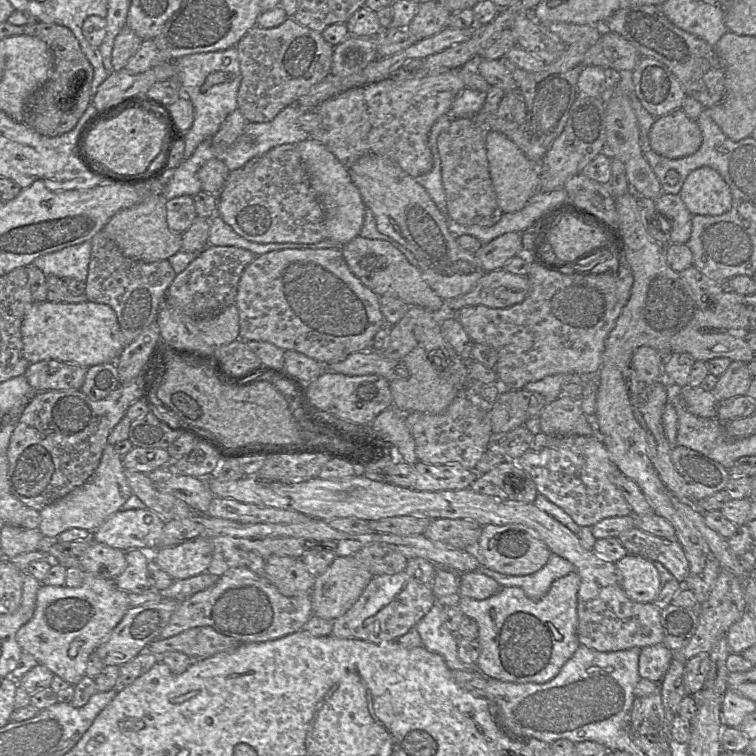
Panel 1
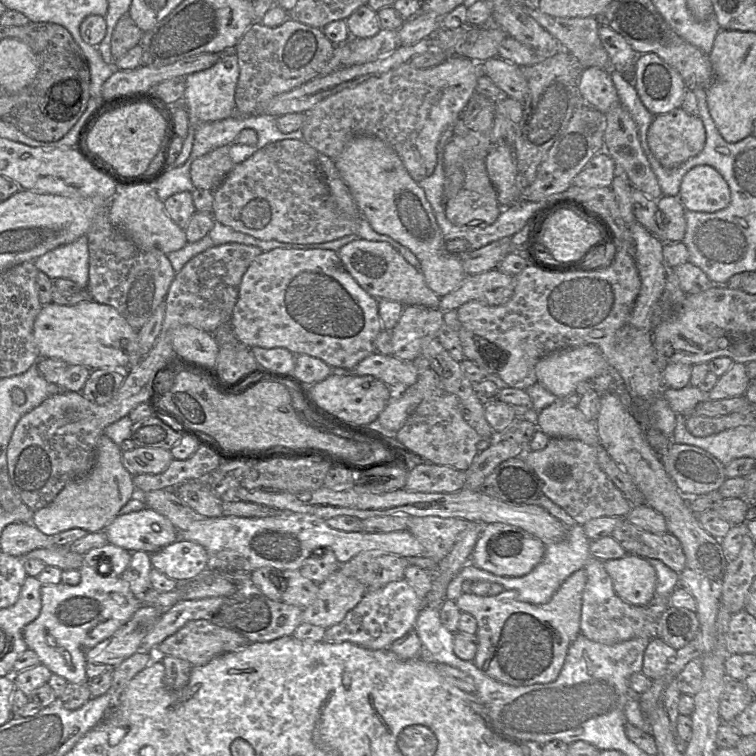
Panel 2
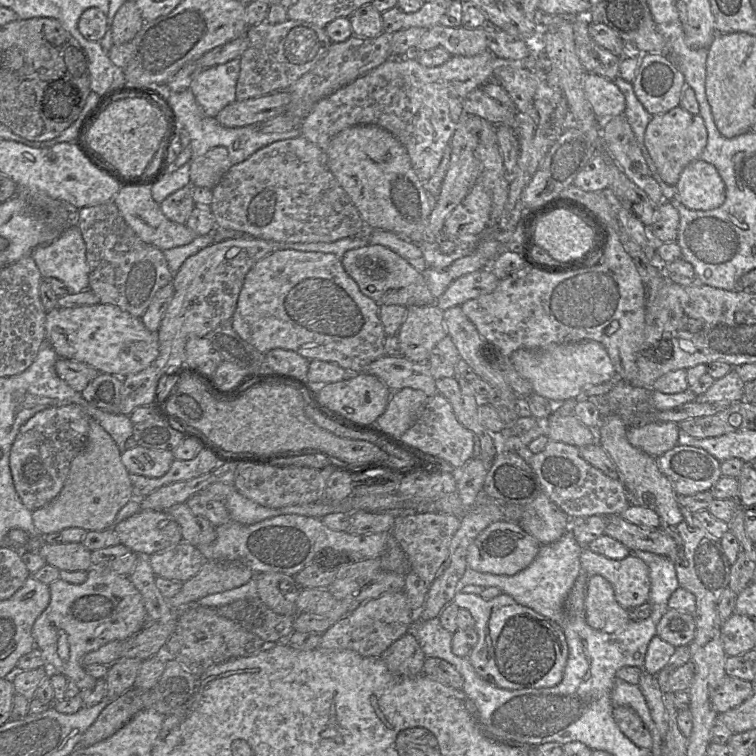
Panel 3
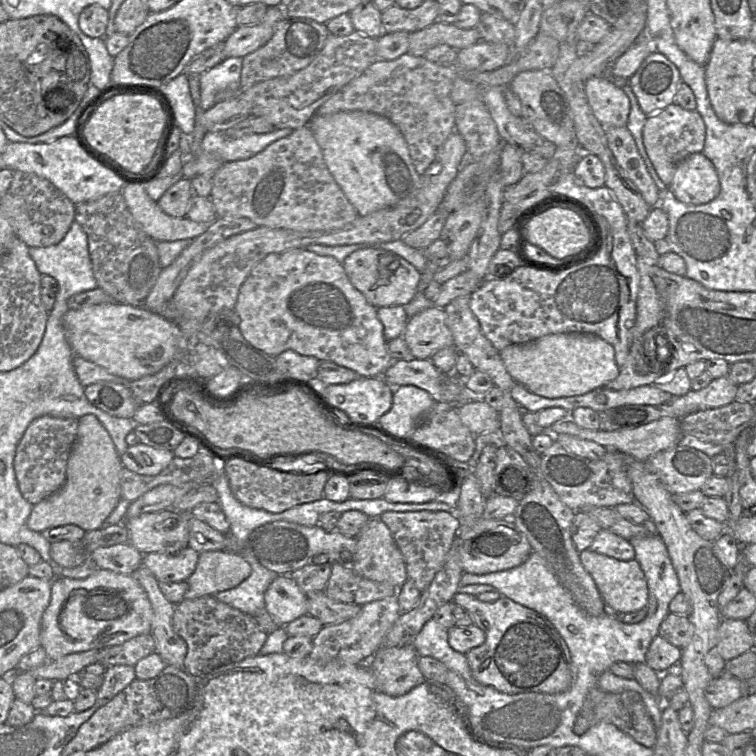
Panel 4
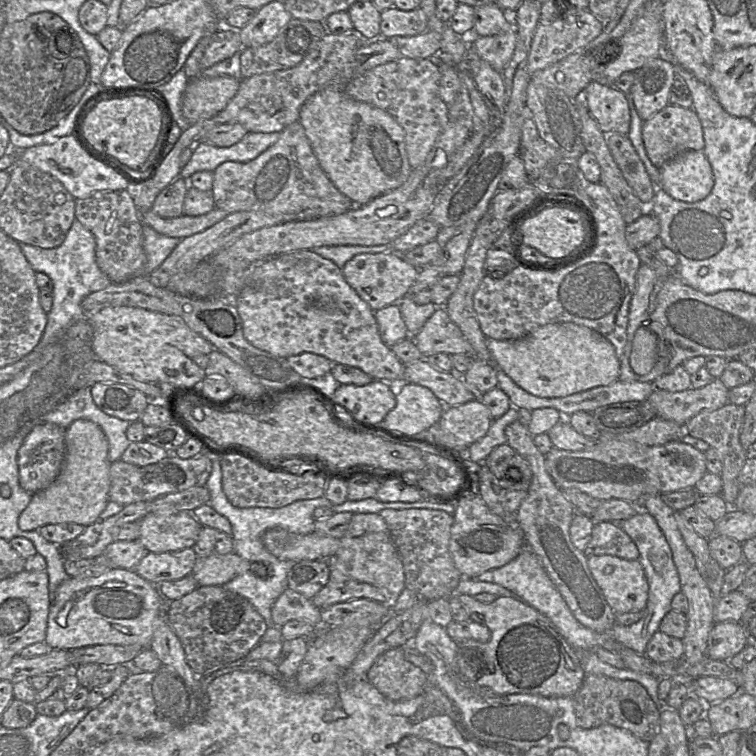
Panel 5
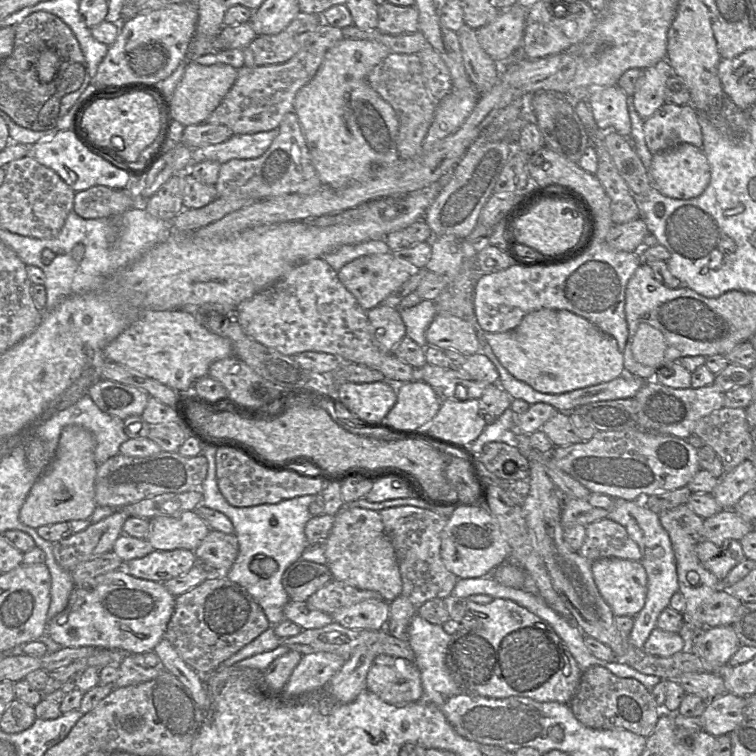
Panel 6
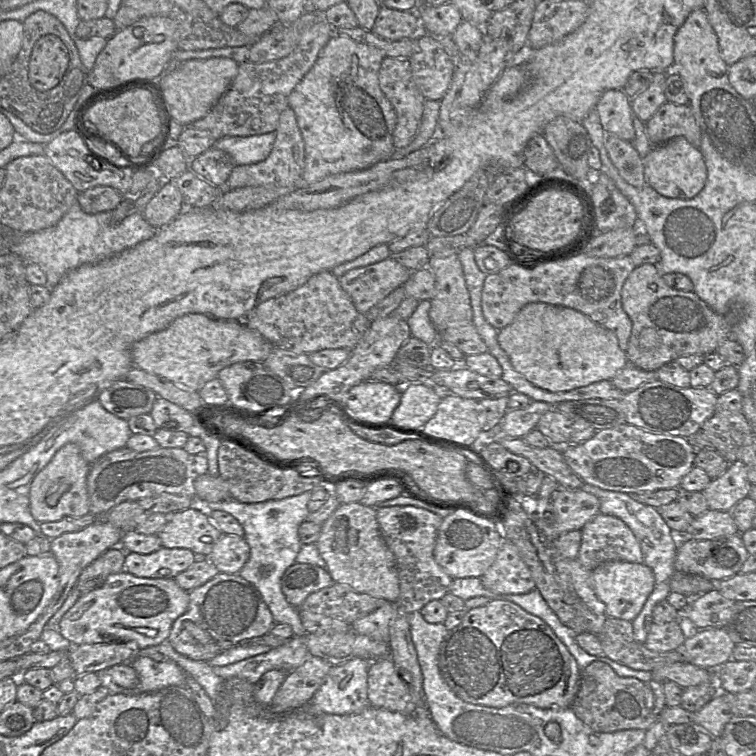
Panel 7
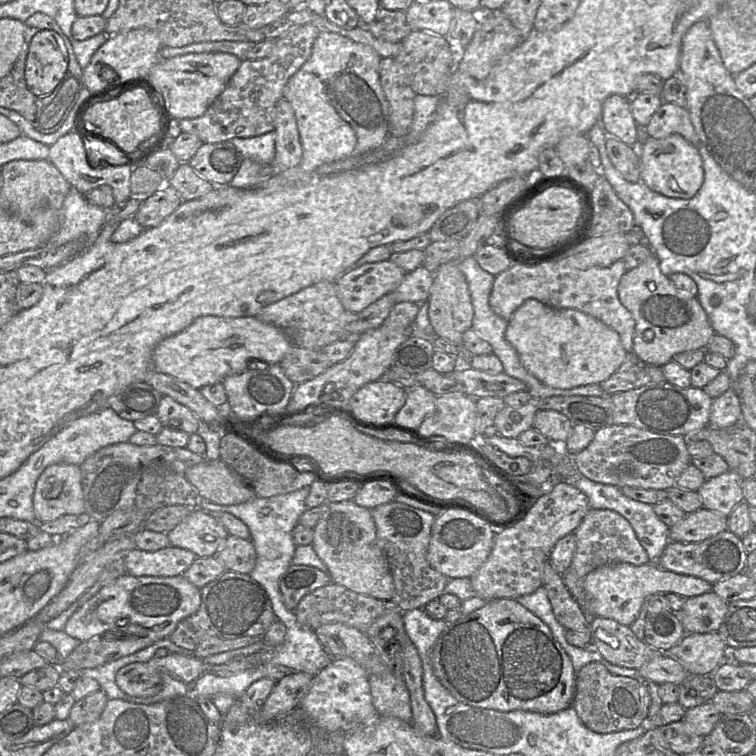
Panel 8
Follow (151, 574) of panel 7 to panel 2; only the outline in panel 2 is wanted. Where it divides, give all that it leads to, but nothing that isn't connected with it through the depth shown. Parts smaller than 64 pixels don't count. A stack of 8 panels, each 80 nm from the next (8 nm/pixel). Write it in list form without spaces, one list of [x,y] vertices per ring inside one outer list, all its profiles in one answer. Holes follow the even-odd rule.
[[[177,539],[162,549],[149,553],[152,568],[176,582],[188,582],[203,574],[207,568],[208,555],[200,544]]]

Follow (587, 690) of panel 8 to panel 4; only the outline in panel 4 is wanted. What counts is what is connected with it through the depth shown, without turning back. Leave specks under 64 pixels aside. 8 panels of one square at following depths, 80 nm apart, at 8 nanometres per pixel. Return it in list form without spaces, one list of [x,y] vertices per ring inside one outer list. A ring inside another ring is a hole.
[[[598,687],[592,689],[586,697],[583,707],[576,717],[573,731],[582,735],[592,726],[600,723],[614,724],[637,743],[652,748],[656,743],[656,728],[639,693],[631,690],[620,693],[608,693]]]

